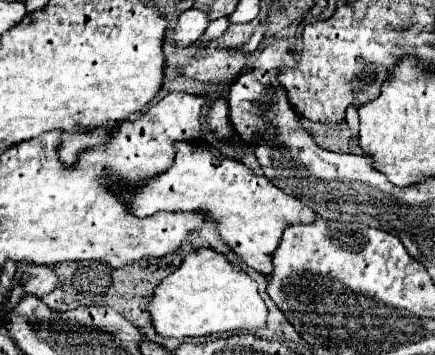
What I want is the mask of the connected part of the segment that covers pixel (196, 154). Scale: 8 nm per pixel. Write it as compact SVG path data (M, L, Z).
M179 146L173 158L173 166L165 172L141 180L135 186L121 184L115 176L109 180L115 194L125 202L129 214L143 218L157 212L201 212L217 222L217 232L223 242L239 256L243 262L269 276L273 248L281 240L285 226L297 222L311 222L315 212L311 212L303 202L279 190L263 174L255 174L243 162L215 154L207 146Z

